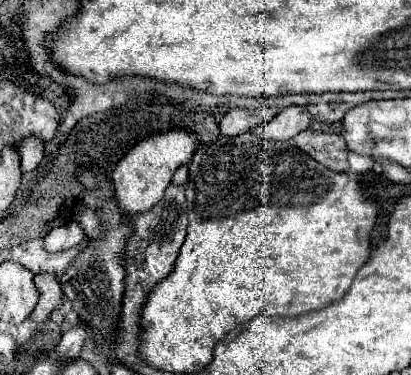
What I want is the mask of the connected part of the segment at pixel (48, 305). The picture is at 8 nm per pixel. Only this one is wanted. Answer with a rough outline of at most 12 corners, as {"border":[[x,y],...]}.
{"border":[[40,272],[34,284],[40,300],[30,314],[34,322],[48,322],[62,308],[64,294],[56,274]]}

